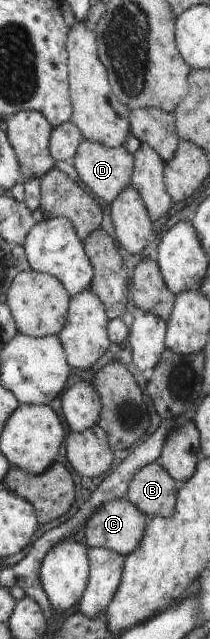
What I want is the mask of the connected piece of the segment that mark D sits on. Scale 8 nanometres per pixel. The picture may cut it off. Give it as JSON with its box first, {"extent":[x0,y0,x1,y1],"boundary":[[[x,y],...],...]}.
{"extent":[71,139,134,204],"boundary":[[[83,139],[71,164],[75,168],[79,179],[89,188],[89,192],[111,204],[122,190],[131,184],[133,160],[134,156],[123,145],[107,147],[99,142]]]}

